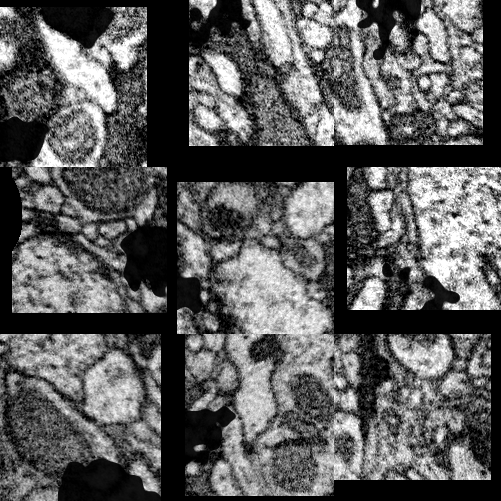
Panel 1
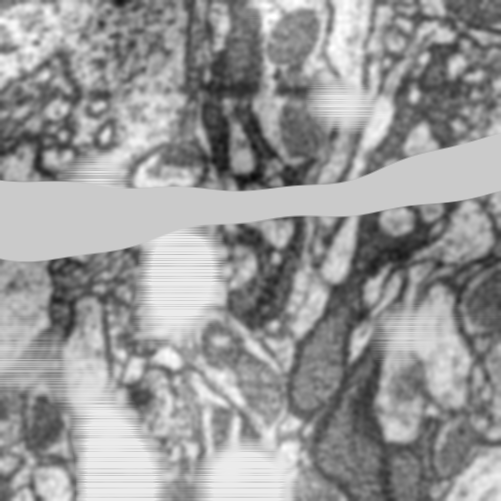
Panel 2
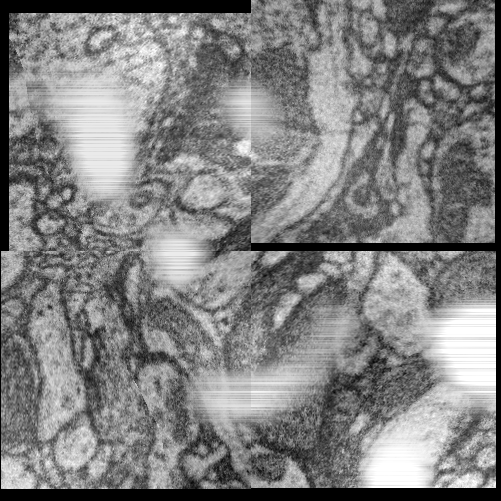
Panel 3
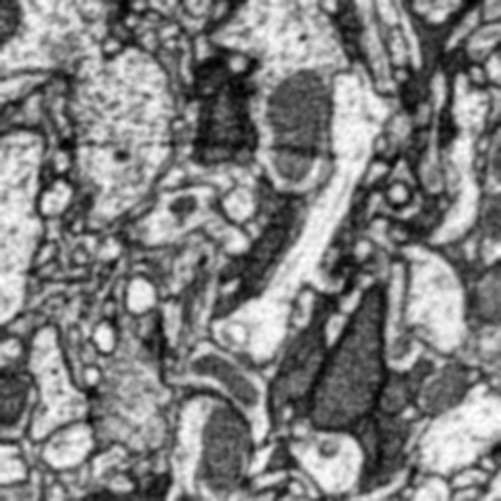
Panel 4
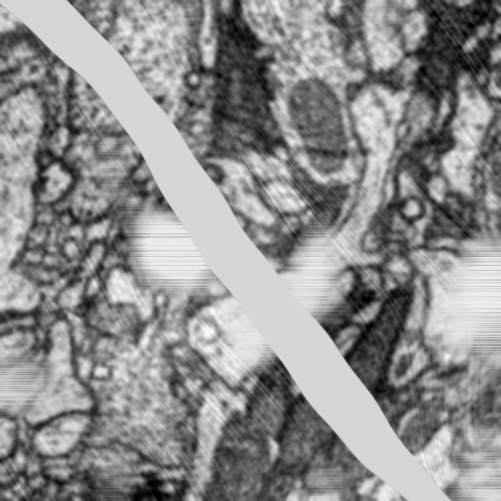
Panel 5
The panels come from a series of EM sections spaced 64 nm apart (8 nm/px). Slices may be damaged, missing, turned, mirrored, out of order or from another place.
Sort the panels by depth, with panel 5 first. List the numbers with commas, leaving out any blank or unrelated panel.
5, 4, 3, 2, 1

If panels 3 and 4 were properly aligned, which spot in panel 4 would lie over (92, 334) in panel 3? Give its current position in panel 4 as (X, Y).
(101, 362)

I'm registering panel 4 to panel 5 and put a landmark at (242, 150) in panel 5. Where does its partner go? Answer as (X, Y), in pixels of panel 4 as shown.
(216, 170)

